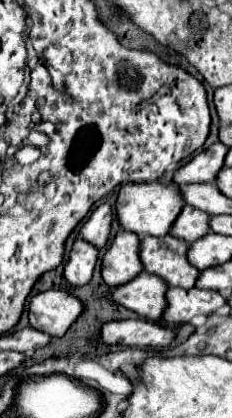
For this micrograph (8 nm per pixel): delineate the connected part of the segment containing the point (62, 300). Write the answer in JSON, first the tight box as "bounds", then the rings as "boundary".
{"bounds":[29,290,85,336],"boundary":[[[47,290],[31,298],[29,322],[33,328],[51,336],[65,336],[71,324],[81,316],[85,304],[67,290]]]}

